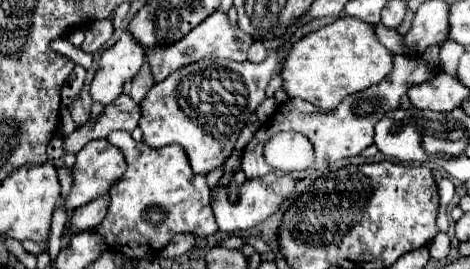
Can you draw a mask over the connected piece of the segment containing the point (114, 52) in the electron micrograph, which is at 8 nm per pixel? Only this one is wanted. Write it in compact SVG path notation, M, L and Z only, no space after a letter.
M124 32L122 38L108 48L98 62L98 72L90 86L92 98L102 104L112 104L122 94L122 84L132 80L142 64L144 46L140 46L132 34Z

